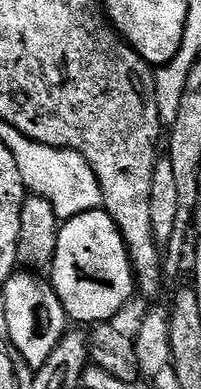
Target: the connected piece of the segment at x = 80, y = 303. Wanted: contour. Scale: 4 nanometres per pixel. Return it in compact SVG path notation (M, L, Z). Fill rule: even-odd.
M103 208L69 217L61 224L51 273L51 287L68 314L69 322L81 321L86 327L116 319L131 299L132 292L135 294L138 289L126 243L114 219Z

